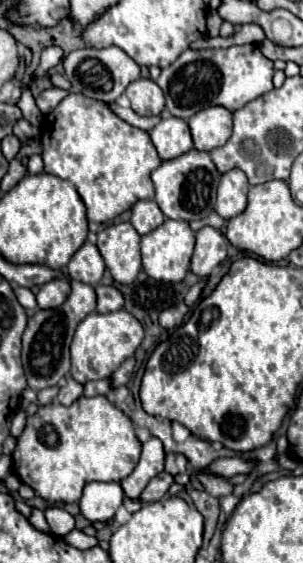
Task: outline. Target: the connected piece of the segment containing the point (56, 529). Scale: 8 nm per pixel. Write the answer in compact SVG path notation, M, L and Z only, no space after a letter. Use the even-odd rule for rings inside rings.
M48 507L44 511L44 515L46 515L46 521L50 525L50 531L58 537L64 537L74 529L74 517L62 507Z

